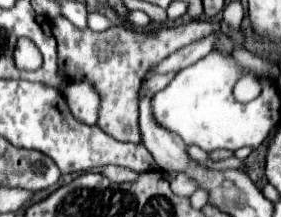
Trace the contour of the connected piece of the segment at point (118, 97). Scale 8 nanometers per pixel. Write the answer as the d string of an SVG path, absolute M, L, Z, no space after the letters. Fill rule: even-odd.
M54 19L52 33L58 41L60 73L68 81L90 81L100 97L98 127L118 141L142 143L138 129L138 93L146 71L168 57L172 51L214 33L214 23L206 19L192 19L178 27L158 27L154 31L136 31L132 27L112 27L96 33L90 29L76 29L68 19Z

